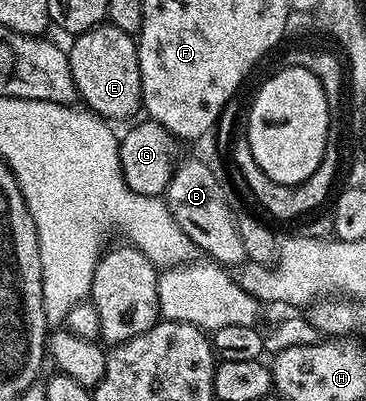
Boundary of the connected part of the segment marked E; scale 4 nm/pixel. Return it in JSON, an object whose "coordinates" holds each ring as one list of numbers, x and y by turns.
{"coordinates":[[110,22,97,25,93,30,83,32,70,41,71,48,66,49,69,58,69,70,73,74,73,82,78,99,96,116,108,121,123,120,136,111,140,111,143,95,141,94,141,66,137,58,137,40,132,33,113,26]]}

